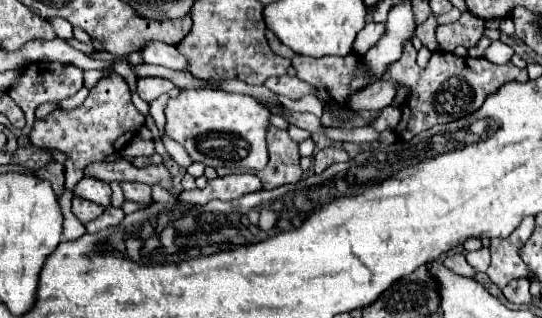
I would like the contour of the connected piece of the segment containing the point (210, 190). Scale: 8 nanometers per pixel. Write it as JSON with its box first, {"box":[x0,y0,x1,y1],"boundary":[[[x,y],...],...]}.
{"box":[179,174,261,204],"boundary":[[[231,174],[225,178],[209,180],[203,190],[195,188],[183,192],[179,200],[189,204],[205,204],[211,200],[235,200],[257,190],[261,190],[261,180],[255,174]]]}

